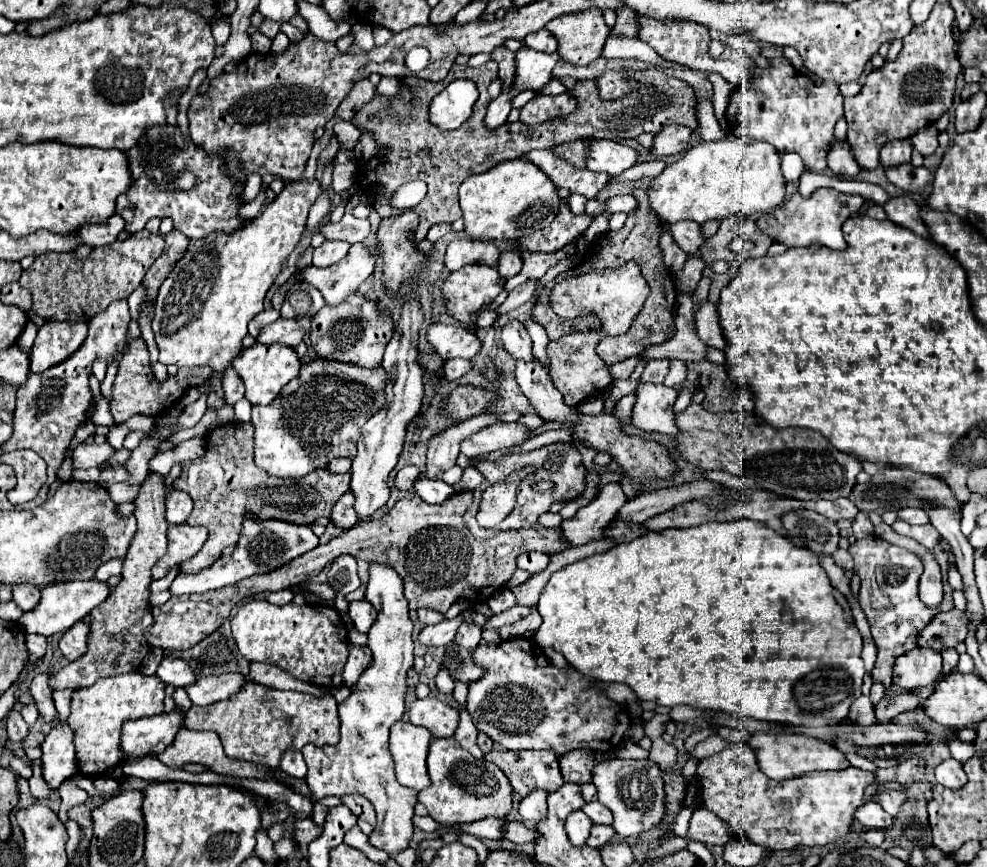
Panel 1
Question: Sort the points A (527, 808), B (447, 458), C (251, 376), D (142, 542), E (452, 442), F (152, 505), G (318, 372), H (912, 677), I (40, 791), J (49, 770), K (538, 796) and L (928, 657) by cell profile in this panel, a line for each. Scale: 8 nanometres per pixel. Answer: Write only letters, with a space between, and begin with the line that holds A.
A K
B E
C
D F
G
H L
I
J

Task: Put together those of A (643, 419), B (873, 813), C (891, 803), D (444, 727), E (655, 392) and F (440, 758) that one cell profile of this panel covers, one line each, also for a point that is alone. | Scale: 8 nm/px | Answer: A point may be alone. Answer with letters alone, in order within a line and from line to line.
A E
B
C
D
F

